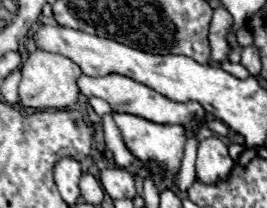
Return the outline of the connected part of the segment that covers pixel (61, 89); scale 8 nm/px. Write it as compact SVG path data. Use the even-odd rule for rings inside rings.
M34 51L22 63L22 81L20 81L20 103L32 109L66 109L78 101L78 77L82 75L80 67L56 53L48 51Z

